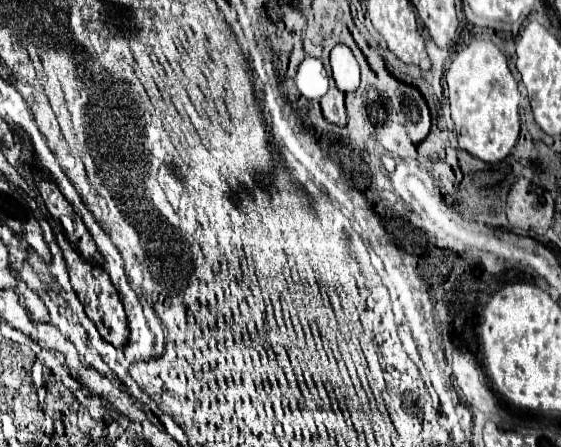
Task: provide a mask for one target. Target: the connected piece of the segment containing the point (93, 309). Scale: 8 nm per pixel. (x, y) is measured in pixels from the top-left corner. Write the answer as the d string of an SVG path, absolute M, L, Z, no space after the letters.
M47 218L51 228L53 228L53 234L55 234L55 240L59 244L59 248L63 250L63 258L65 258L65 266L67 266L67 272L69 272L69 280L71 280L71 286L77 294L77 298L81 300L83 308L85 308L85 314L93 320L93 324L97 326L101 338L109 344L113 344L115 348L123 348L127 344L127 336L129 336L129 328L127 328L127 316L125 316L125 310L123 310L123 304L119 300L119 294L117 290L113 288L109 276L105 274L105 270L101 266L95 266L91 262L87 262L85 258L79 256L79 252L67 242L67 238L63 236L61 232L61 226L59 222L55 222L53 218Z

